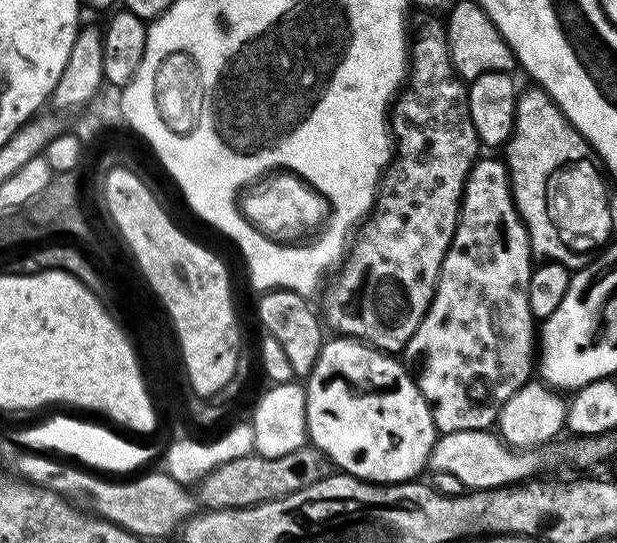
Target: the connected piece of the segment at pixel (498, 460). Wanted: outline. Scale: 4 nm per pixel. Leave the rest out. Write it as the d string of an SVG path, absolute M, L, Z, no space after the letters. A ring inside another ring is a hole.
M479 428L478 430L458 430L437 435L436 445L428 459L428 468L432 472L454 474L464 483L465 489L478 492L491 492L493 488L507 488L528 482L535 472L548 468L556 460L552 446L535 447L531 450L517 450L509 447L495 431Z

